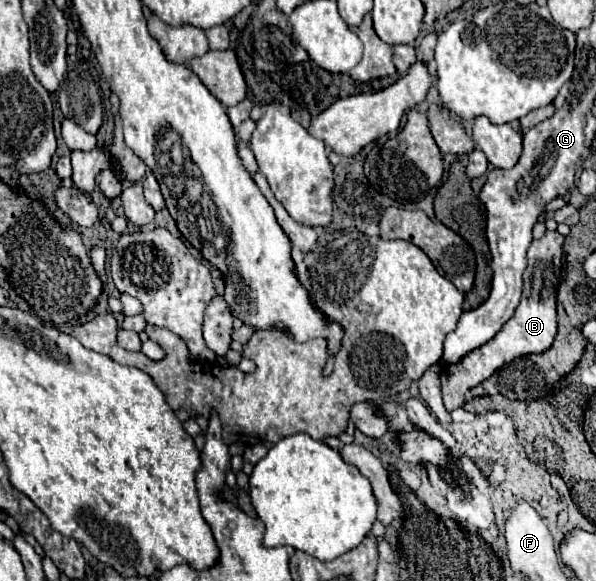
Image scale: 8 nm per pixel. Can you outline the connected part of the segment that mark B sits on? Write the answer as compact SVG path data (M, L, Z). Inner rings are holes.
M546 231L544 237L532 239L528 249L528 267L524 271L524 291L514 317L502 327L502 331L498 331L498 335L494 335L494 339L470 351L470 355L464 355L458 363L442 369L440 381L446 411L462 407L466 393L478 383L486 381L504 363L522 355L544 353L552 345L556 337L556 289L562 269L562 243L564 237L558 231ZM544 263L550 263L550 267L546 267Z

